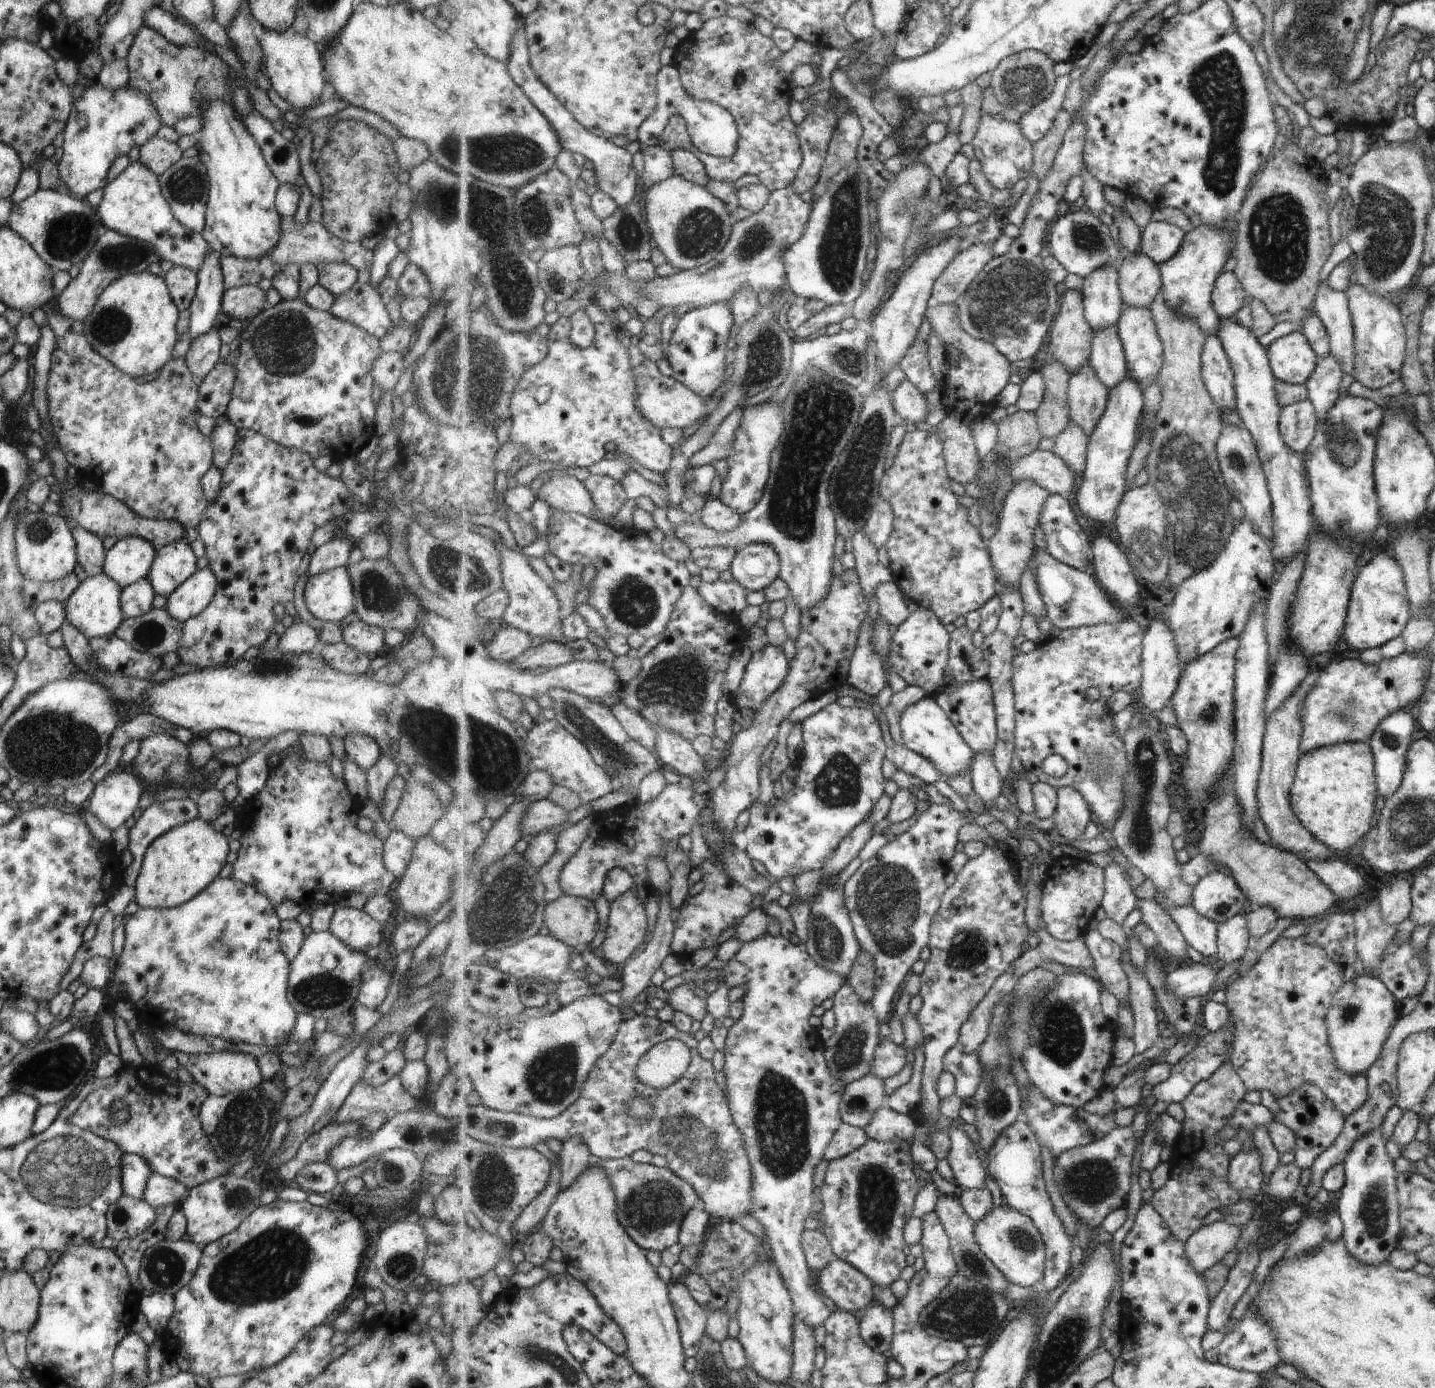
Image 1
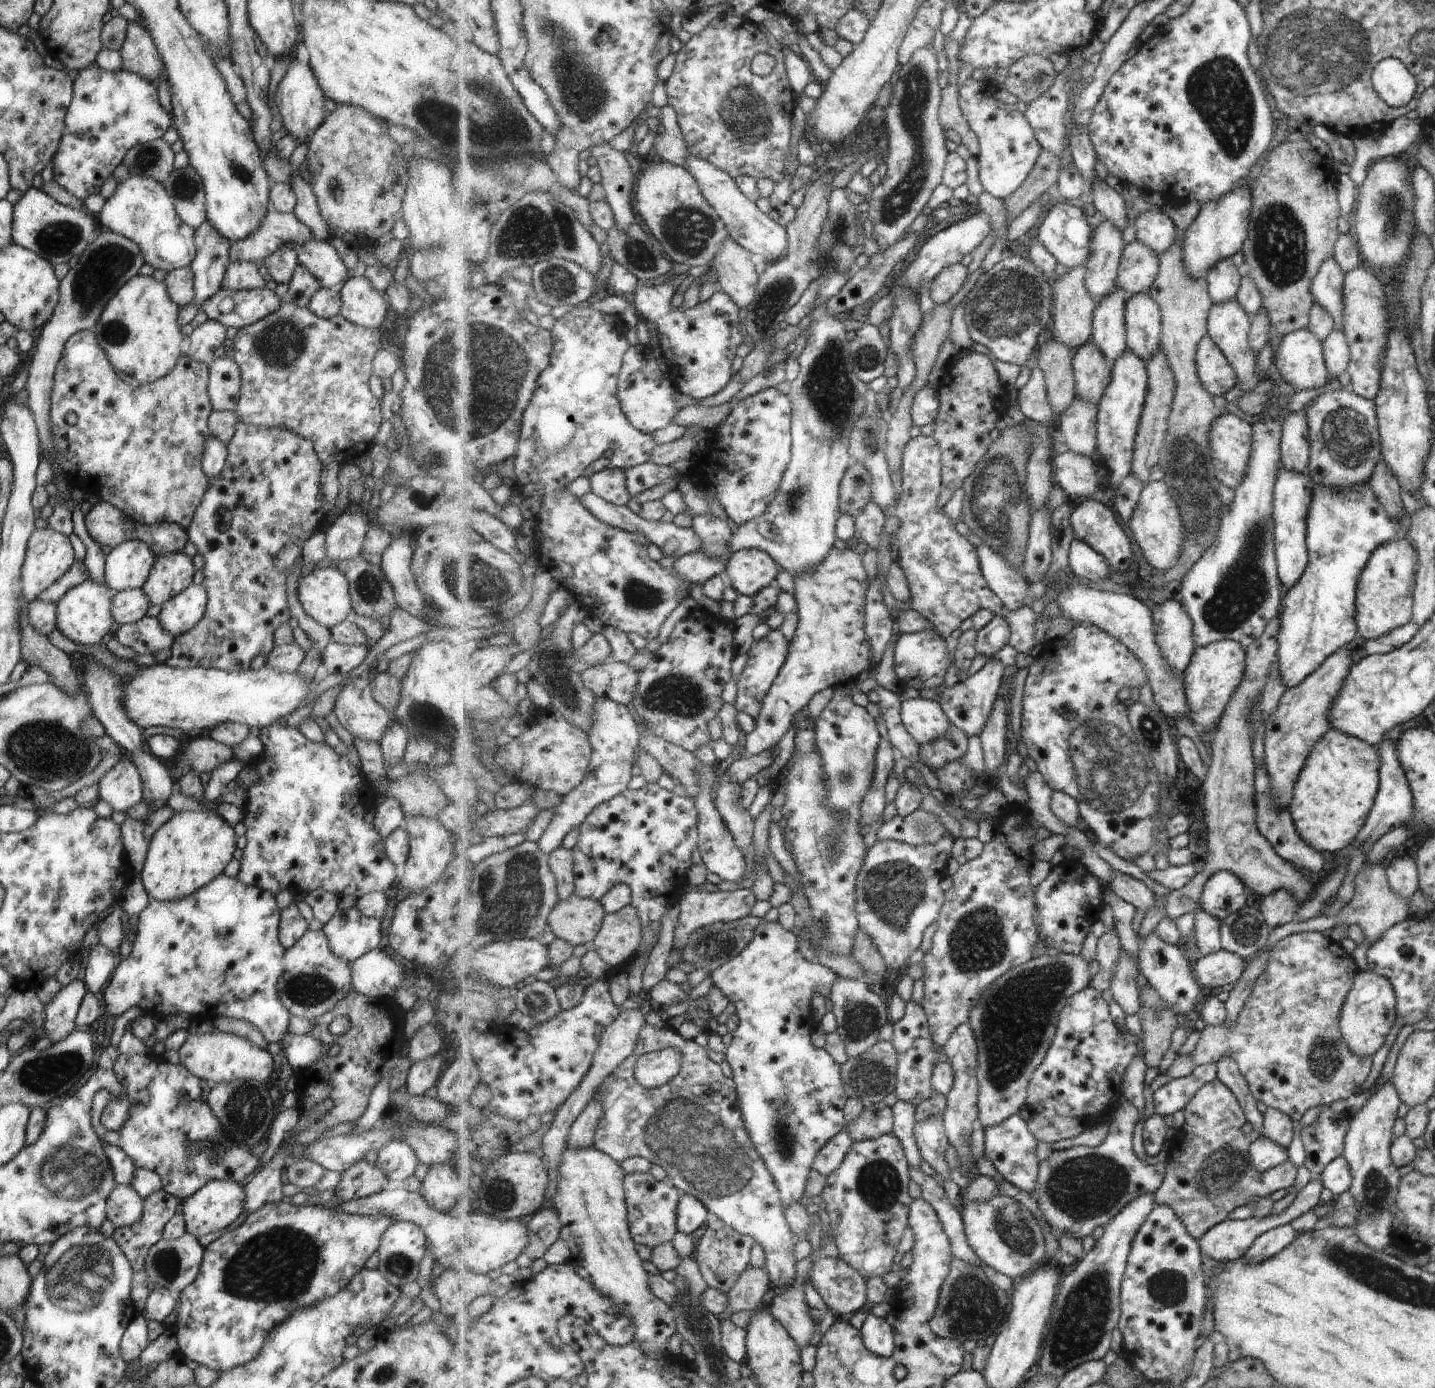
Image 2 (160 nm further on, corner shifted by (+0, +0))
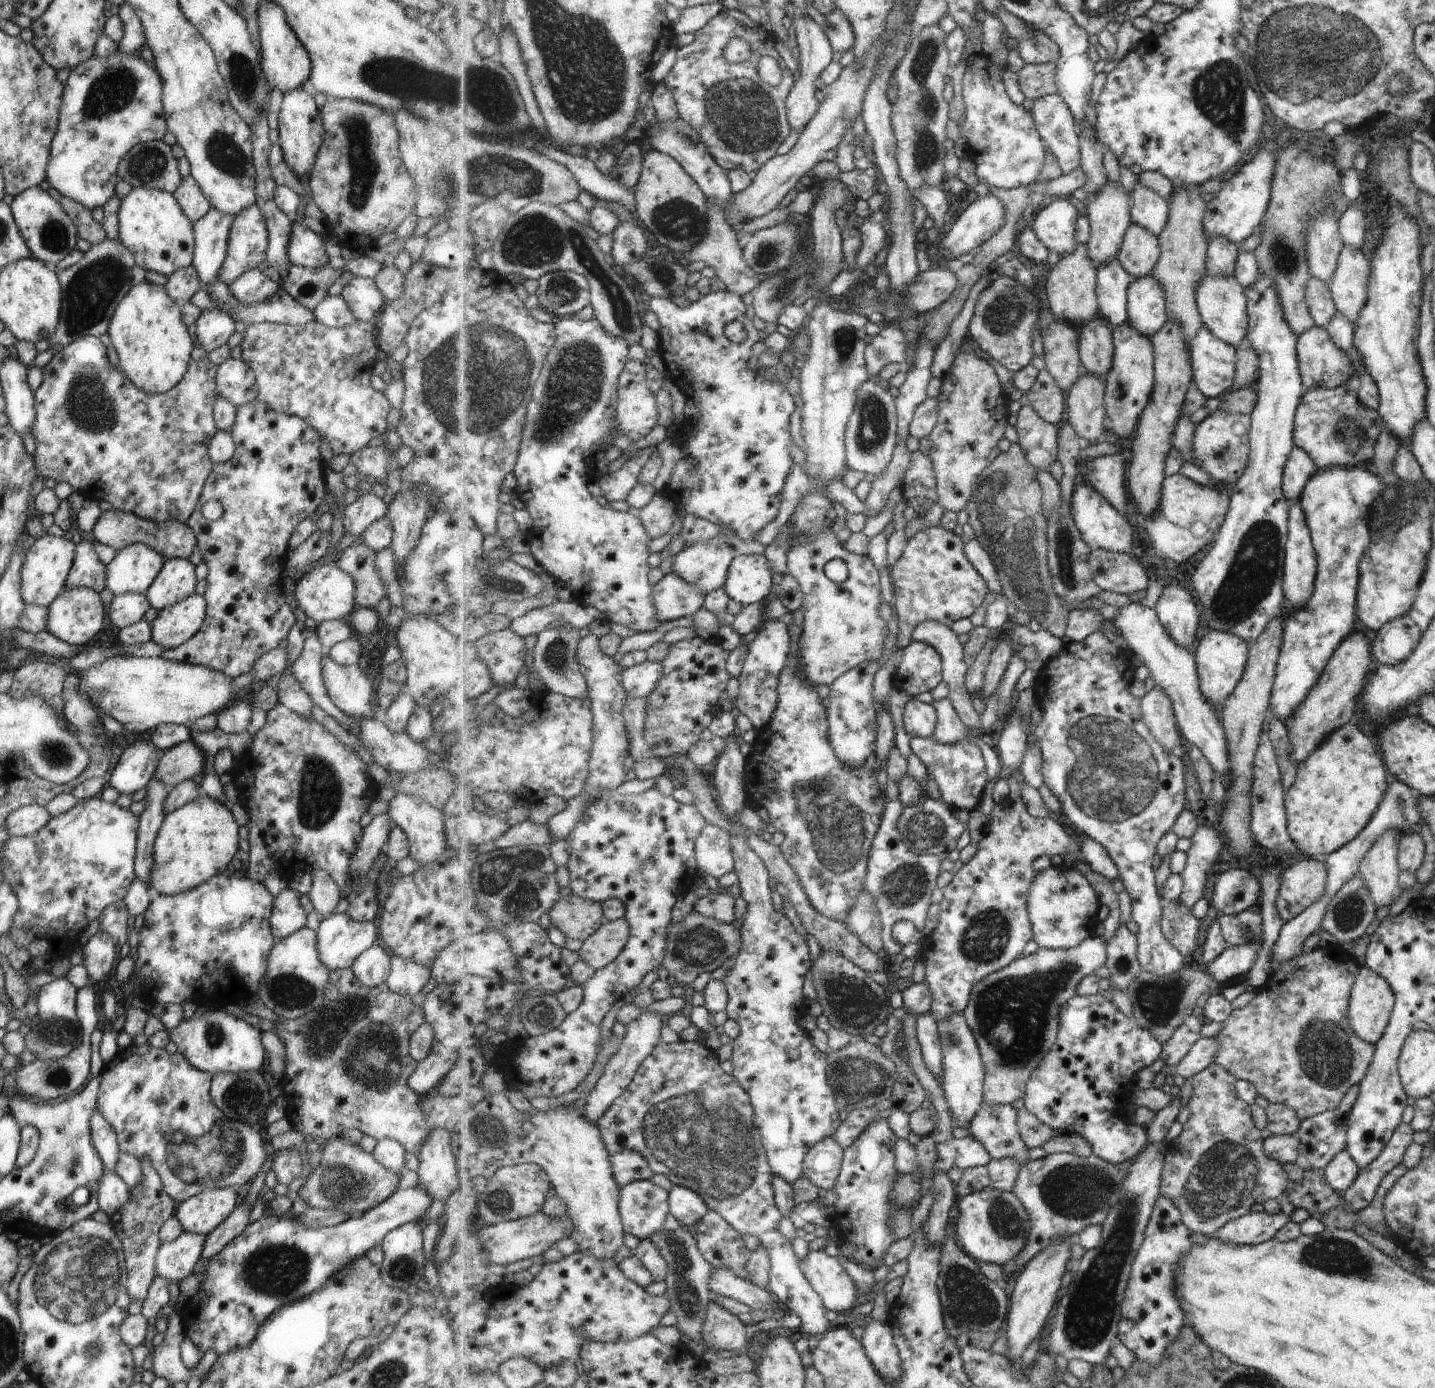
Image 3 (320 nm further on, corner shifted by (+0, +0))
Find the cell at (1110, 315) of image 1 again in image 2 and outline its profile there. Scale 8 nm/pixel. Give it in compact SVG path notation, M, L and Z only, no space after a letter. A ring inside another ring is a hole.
M1109 219L1095 227L1092 236L1091 255L1086 264L1086 284L1098 304L1116 290L1119 283L1119 270L1124 255L1121 229Z

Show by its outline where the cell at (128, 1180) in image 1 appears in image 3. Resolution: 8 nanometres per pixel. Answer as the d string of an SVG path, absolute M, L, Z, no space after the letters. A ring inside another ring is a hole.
M96 1108L89 1115L88 1125L93 1146L101 1159L104 1170L114 1172L114 1166L120 1151L117 1146L115 1131L101 1116L101 1113L98 1113Z

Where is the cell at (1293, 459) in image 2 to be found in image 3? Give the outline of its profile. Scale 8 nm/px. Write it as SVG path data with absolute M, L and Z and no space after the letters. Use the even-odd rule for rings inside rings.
M1293 446L1288 462L1284 464L1283 480L1281 480L1282 492L1289 505L1298 500L1307 479L1317 469L1303 450Z

